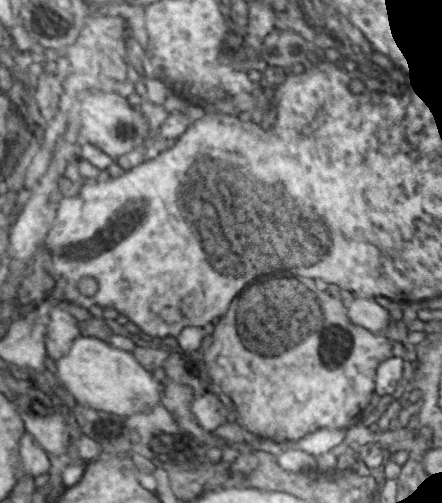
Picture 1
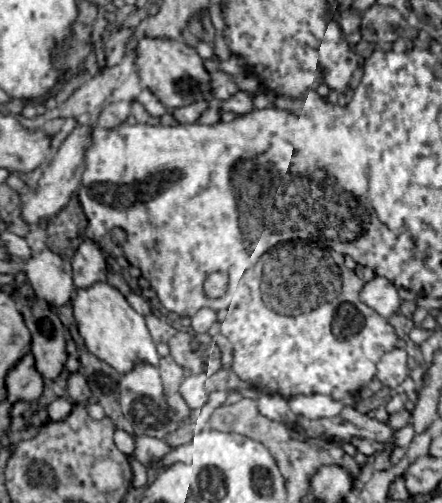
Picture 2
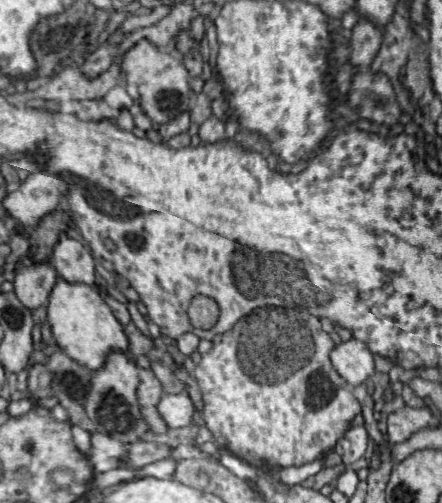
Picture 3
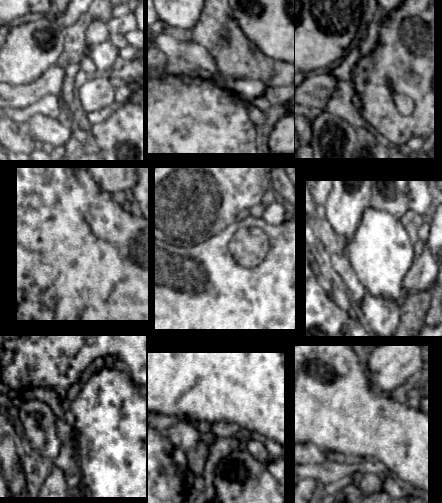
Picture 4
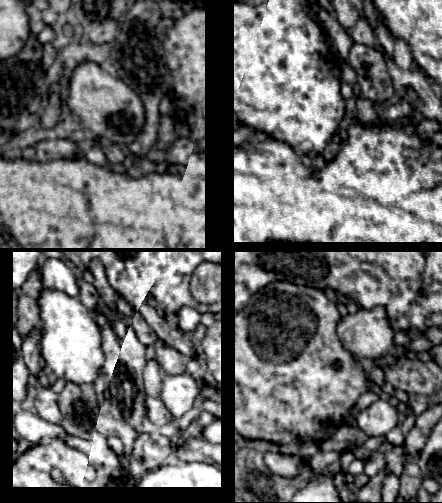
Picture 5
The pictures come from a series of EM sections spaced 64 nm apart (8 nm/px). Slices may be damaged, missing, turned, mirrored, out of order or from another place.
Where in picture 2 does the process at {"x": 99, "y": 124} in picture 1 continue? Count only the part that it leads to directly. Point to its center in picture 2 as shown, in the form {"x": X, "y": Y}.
{"x": 174, "y": 71}

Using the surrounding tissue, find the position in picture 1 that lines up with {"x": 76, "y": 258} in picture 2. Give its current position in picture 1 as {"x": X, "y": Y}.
{"x": 45, "y": 323}

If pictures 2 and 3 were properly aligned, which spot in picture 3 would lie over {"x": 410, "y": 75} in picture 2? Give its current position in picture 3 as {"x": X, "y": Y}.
{"x": 381, "y": 153}

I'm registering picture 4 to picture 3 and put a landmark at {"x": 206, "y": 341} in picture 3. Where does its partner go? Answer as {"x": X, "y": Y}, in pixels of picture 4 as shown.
{"x": 252, "y": 215}

